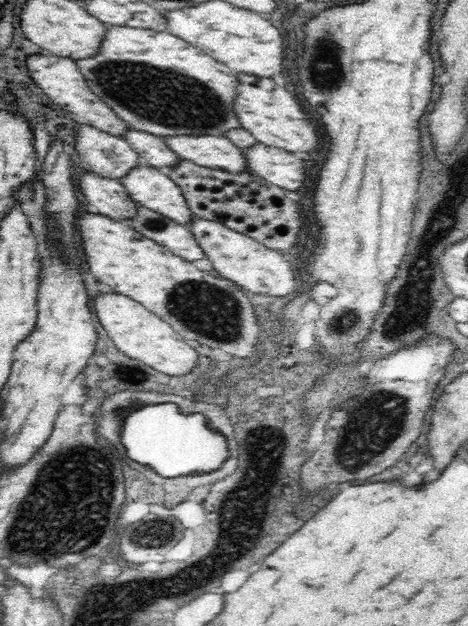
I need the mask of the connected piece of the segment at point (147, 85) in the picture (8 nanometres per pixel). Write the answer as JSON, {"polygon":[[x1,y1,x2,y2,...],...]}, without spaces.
{"polygon":[[109,25,105,42,97,57,76,63,82,75,86,76,86,82,90,84,92,91,136,131,168,139,182,135,225,137,232,129,242,129,242,122,234,108,240,85,238,74,172,33]]}

